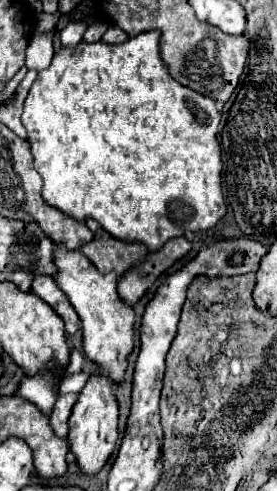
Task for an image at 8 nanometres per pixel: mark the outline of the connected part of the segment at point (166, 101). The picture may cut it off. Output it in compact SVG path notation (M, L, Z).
M150 31L136 35L128 39L122 45L106 45L102 41L98 43L80 43L76 49L66 49L62 47L54 59L52 65L44 71L38 73L38 79L34 81L30 95L24 101L24 113L22 113L22 123L28 131L28 143L30 151L34 155L34 169L42 175L44 187L42 187L42 199L50 207L58 207L62 213L76 221L86 221L92 217L98 221L112 237L128 243L144 243L148 251L158 251L168 239L174 237L184 237L186 231L208 231L218 225L218 221L226 215L226 203L222 195L222 159L220 159L220 145L218 145L218 123L220 123L220 113L216 109L216 103L210 97L204 97L192 89L182 87L168 75L168 67L160 59L158 51L158 39L160 31Z

